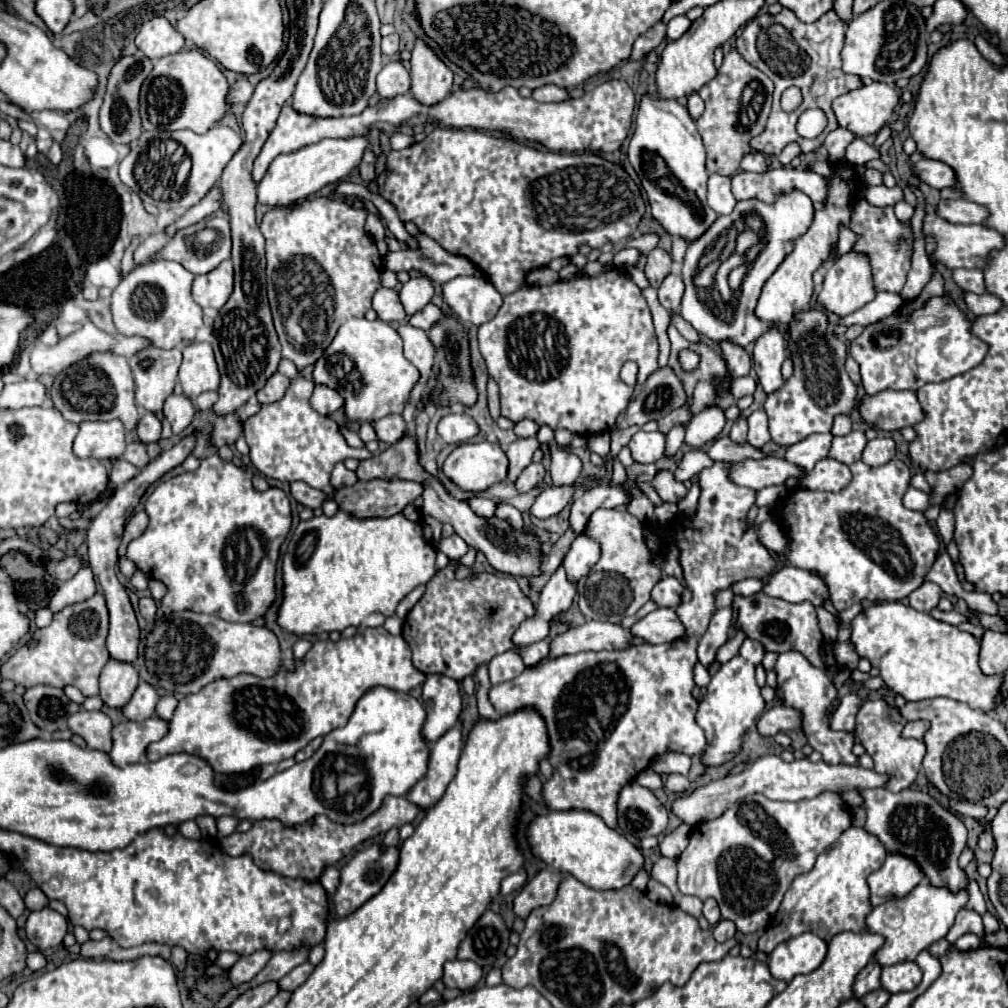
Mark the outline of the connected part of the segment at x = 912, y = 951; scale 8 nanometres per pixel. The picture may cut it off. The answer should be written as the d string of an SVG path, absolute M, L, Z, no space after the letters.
M921 882L915 890L911 890L905 898L895 898L883 902L881 906L873 908L867 916L867 932L875 932L885 936L883 948L875 954L875 960L881 966L897 964L905 960L915 960L919 952L927 950L931 942L941 940L947 936L949 928L955 922L957 912L969 902L969 894L965 890L945 890L945 886L933 886L931 882Z

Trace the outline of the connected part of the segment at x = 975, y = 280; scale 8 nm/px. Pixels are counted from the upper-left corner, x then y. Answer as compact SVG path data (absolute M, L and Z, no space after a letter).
M953 270L953 280L965 290L965 292L975 292L975 294L987 294L985 290L985 278L981 270Z

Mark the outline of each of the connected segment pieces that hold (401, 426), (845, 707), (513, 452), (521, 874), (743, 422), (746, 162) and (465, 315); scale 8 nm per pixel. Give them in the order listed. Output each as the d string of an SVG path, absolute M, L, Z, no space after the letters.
M393 414L393 416L385 416L377 422L373 422L373 428L379 436L381 442L387 442L387 444L395 444L399 442L403 436L409 434L409 426L405 424L403 416L399 414Z
M847 692L845 696L841 696L841 704L831 718L831 728L853 732L857 720L857 706L861 706L861 702L865 702L865 698L855 692Z
M517 438L513 444L509 444L507 450L507 458L509 458L509 474L507 480L515 482L517 476L521 474L523 468L527 468L531 464L533 452L539 448L537 438Z
M523 870L511 874L502 880L500 886L500 893L502 895L508 895L512 892L520 890L522 888L522 885L526 883L526 880L527 874Z
M739 416L735 422L733 422L733 428L729 432L729 436L735 440L735 442L745 442L745 434L747 434L747 418L745 416Z
M749 152L743 160L741 160L741 170L749 170L749 172L765 172L767 164L765 164L765 156L761 152Z
M459 276L453 278L449 282L443 284L443 302L449 304L453 308L453 312L457 314L457 318L463 324L471 324L471 326L481 326L485 322L489 322L497 310L501 308L503 296L499 294L499 290L483 276Z

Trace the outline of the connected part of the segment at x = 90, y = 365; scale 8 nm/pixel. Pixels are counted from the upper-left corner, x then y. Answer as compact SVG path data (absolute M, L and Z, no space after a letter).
M91 354L75 366L63 370L55 376L53 388L49 396L55 408L69 422L85 422L85 420L121 420L127 432L133 432L139 418L139 408L135 404L135 386L133 374L129 370L129 362L123 356L115 354Z

